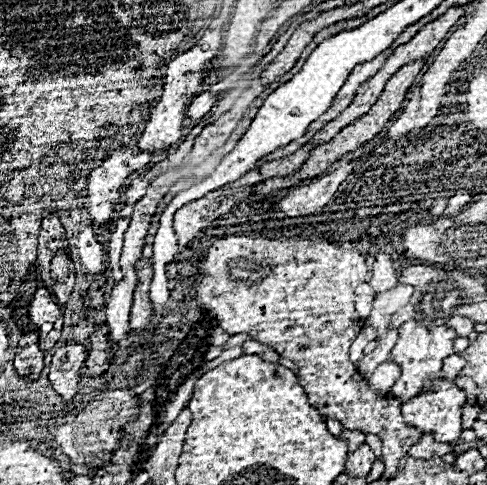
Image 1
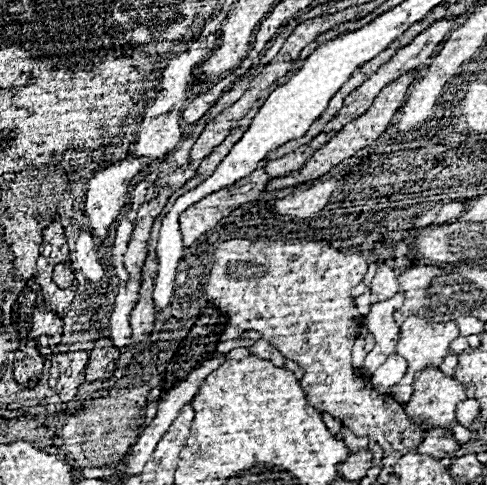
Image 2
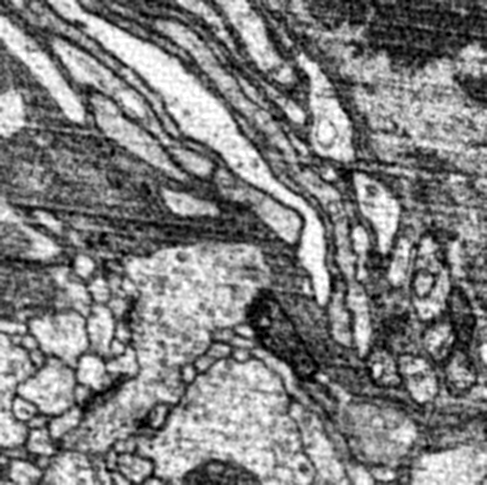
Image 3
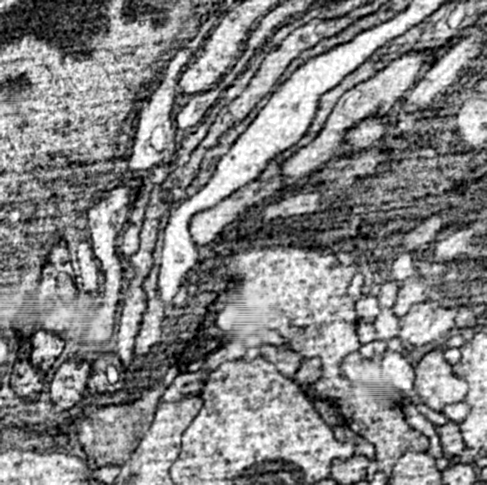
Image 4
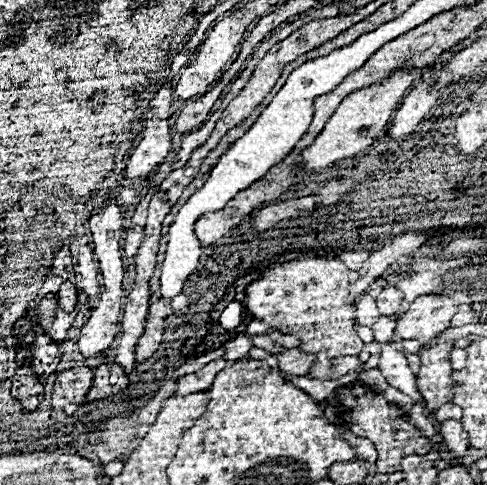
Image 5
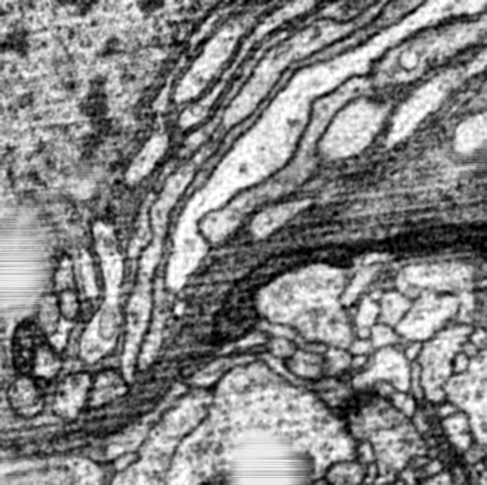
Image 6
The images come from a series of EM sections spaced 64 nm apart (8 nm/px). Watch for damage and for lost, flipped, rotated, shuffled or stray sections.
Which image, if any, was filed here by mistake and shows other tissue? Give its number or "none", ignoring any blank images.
none

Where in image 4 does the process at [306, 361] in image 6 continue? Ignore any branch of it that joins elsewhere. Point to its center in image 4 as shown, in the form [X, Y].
[288, 363]

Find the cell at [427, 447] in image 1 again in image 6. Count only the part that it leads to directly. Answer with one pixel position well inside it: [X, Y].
[455, 427]

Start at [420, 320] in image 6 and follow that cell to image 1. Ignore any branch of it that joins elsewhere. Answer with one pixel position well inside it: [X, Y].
[421, 351]

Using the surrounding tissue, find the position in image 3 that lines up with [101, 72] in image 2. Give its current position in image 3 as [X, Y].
[385, 72]

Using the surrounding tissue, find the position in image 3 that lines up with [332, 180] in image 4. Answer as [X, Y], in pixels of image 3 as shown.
[154, 180]

